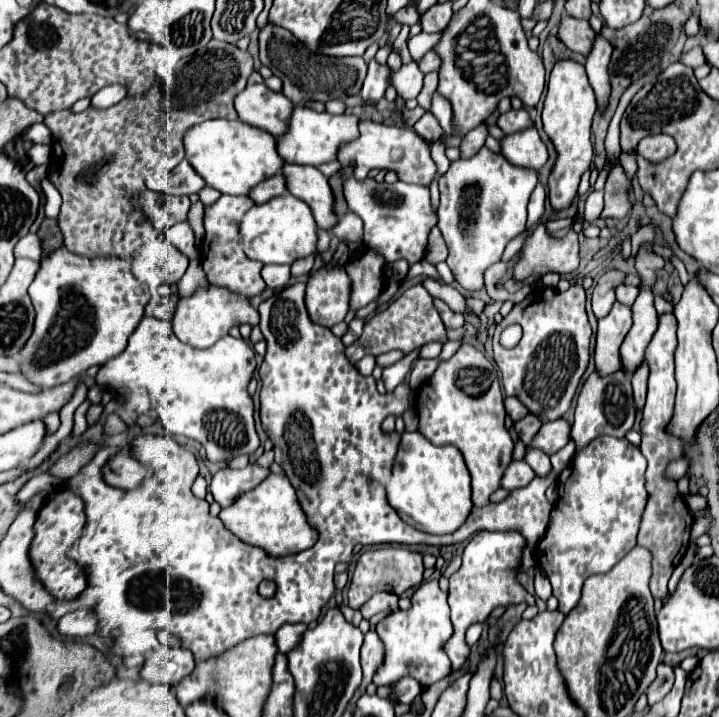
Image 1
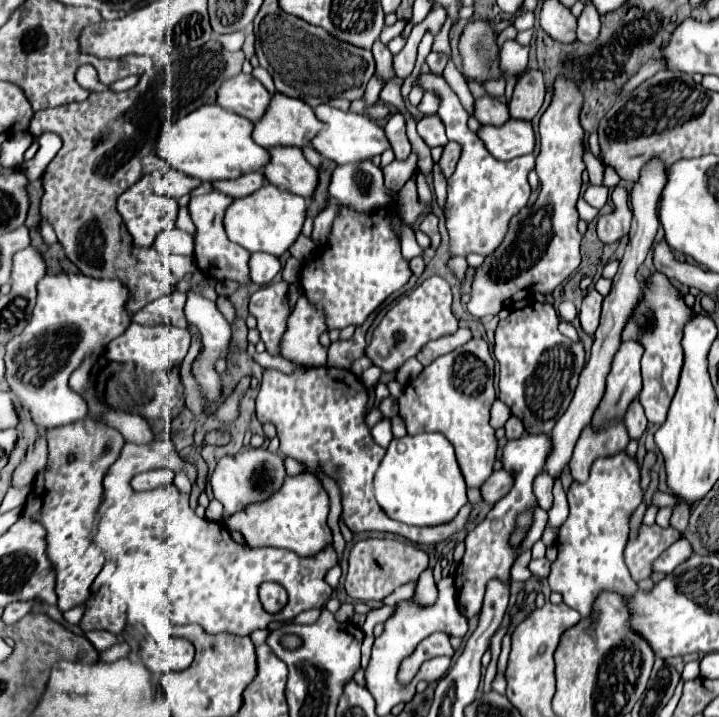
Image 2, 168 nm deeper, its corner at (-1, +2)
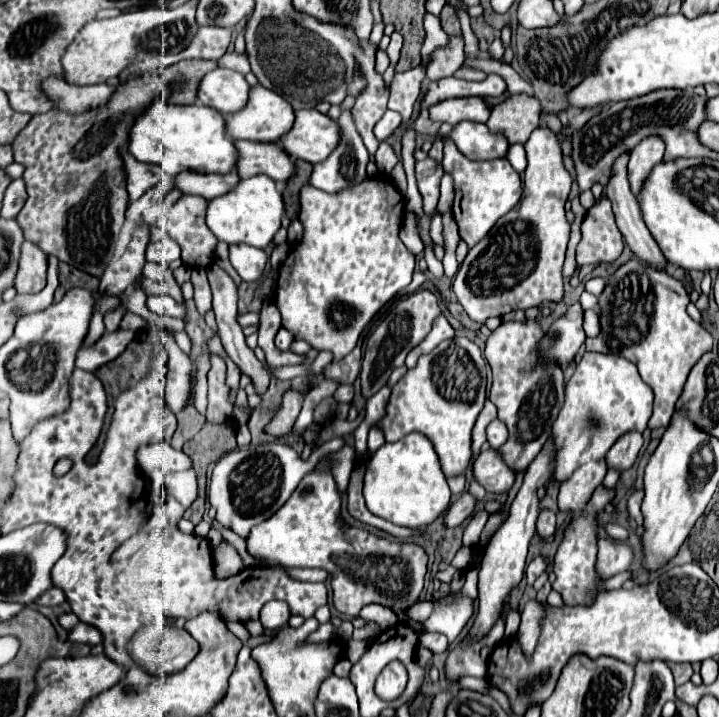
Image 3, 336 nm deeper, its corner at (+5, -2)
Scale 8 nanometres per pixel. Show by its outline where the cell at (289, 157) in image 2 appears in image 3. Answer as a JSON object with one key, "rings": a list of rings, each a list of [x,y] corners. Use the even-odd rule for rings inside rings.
{"rings":[[[236,142],[238,148],[238,174],[240,178],[250,178],[258,174],[270,176],[278,186],[284,186],[296,172],[296,164],[290,154],[284,152],[280,144],[270,142]]]}

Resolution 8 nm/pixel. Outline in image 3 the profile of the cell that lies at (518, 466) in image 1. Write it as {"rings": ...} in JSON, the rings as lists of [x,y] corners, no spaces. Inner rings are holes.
{"rings":[[[462,492],[462,496],[448,508],[446,512],[446,526],[458,526],[460,522],[464,522],[466,518],[470,518],[476,510],[476,498],[470,492]]]}

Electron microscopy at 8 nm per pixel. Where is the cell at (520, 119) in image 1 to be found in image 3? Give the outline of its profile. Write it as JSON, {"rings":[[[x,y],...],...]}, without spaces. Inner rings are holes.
{"rings":[[[478,96],[450,98],[450,100],[442,100],[436,106],[432,106],[430,118],[448,122],[448,124],[460,124],[462,120],[486,123],[490,118],[490,106]]]}

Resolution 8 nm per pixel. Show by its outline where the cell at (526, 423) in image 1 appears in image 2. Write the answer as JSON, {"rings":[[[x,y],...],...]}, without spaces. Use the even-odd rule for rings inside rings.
{"rings":[[[516,416],[508,418],[508,422],[504,424],[504,430],[506,430],[508,440],[516,440],[516,438],[520,438],[524,434],[524,426],[520,424],[520,418],[516,418]]]}

